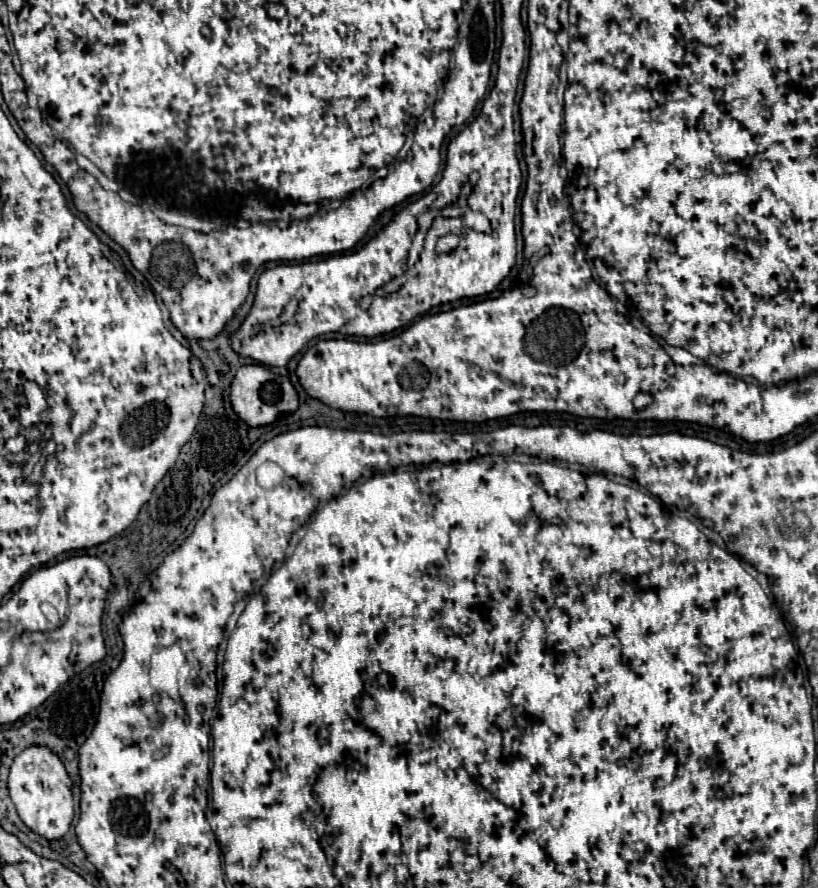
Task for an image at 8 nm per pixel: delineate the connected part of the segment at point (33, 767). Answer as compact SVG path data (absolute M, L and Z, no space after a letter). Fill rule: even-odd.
M28 748L20 756L14 758L8 776L8 790L10 798L18 810L22 822L38 836L48 840L62 838L74 818L74 804L72 804L72 788L66 768L58 756L54 756L48 748Z

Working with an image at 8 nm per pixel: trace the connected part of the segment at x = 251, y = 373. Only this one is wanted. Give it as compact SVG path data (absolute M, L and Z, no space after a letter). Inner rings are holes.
M246 364L240 366L230 390L230 400L234 412L248 424L248 426L266 426L272 424L280 414L296 412L298 408L298 392L294 390L292 382L284 376L278 376L264 368L262 364Z

